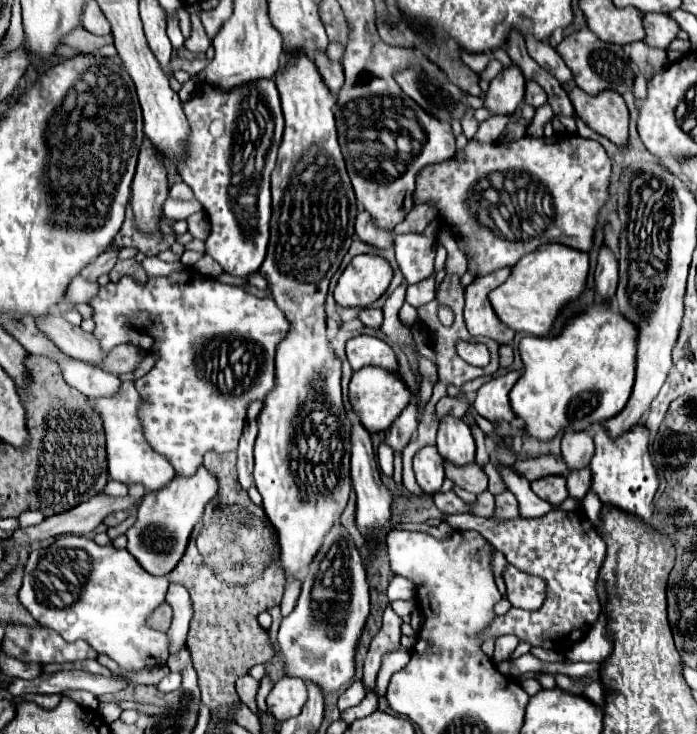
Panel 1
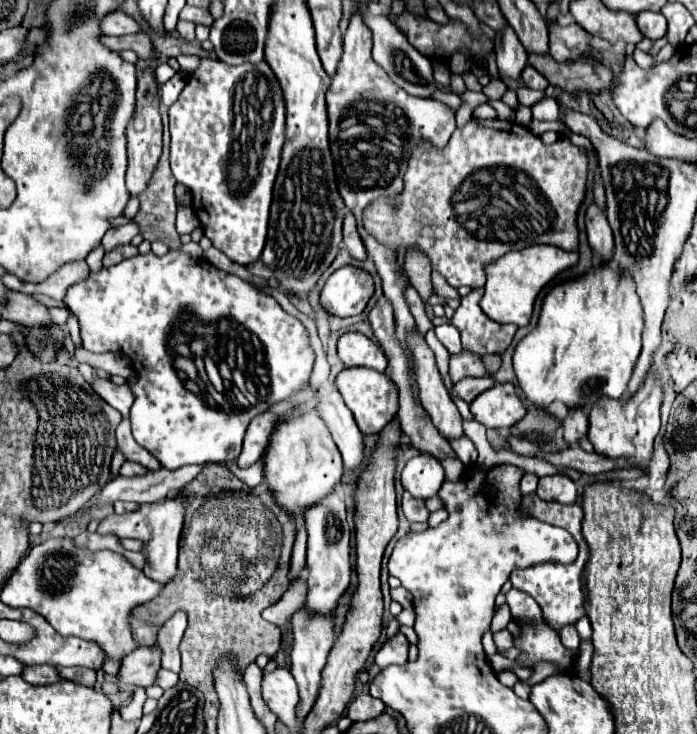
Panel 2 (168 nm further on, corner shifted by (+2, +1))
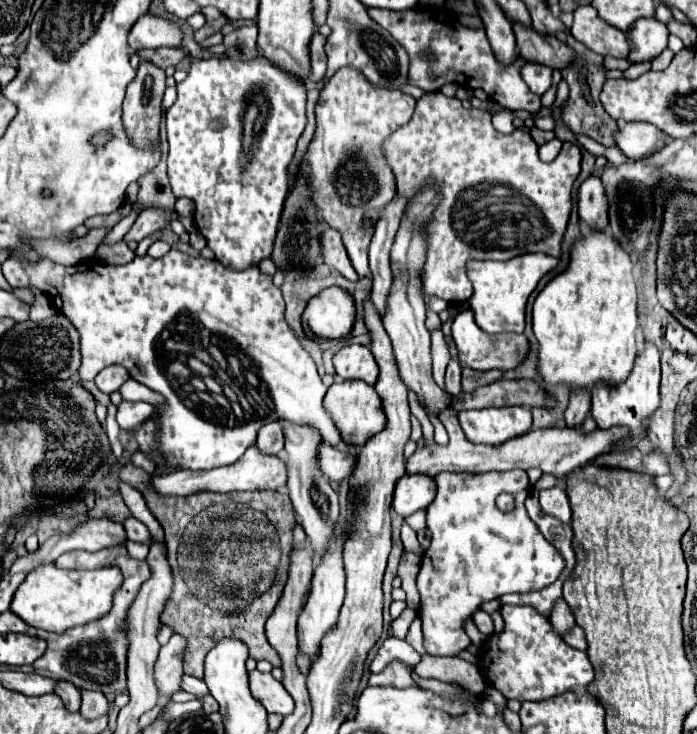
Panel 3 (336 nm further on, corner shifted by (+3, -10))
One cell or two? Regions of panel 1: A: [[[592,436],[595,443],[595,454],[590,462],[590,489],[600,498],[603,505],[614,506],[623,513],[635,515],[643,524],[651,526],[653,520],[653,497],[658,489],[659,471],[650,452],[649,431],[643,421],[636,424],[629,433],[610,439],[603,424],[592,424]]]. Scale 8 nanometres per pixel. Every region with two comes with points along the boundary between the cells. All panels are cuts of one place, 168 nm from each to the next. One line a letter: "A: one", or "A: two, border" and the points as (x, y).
A: one

